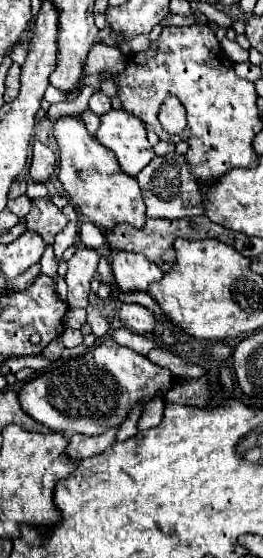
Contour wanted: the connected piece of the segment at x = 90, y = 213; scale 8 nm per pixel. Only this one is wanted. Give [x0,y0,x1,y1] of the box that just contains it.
[55,116,147,230]

